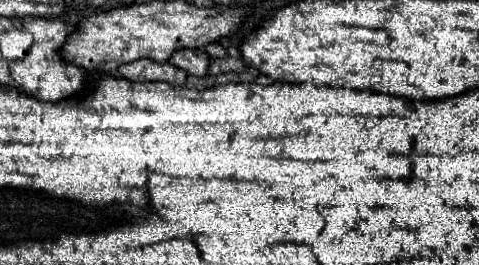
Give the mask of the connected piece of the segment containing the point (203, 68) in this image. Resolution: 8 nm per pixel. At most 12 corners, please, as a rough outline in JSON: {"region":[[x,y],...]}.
{"region":[[177,50],[169,64],[205,76],[209,58],[203,50]]}

